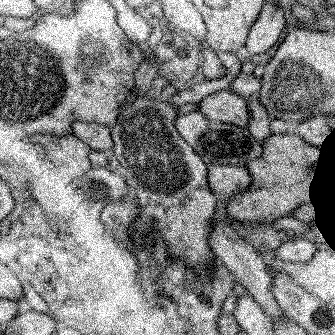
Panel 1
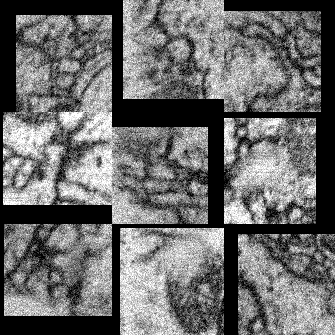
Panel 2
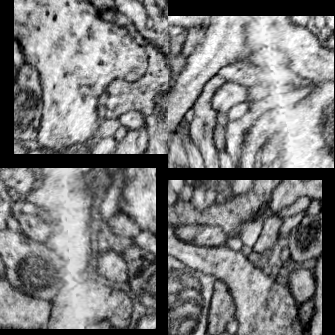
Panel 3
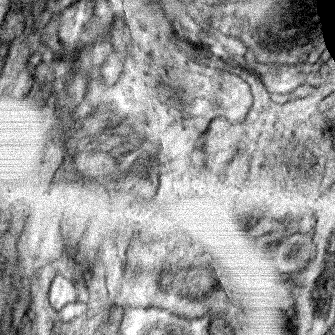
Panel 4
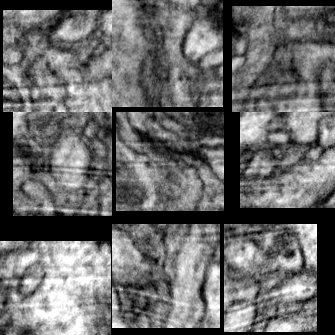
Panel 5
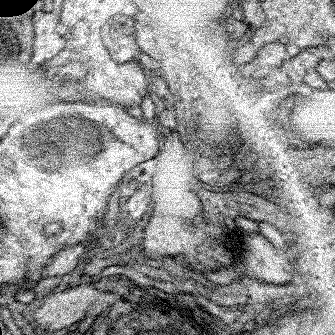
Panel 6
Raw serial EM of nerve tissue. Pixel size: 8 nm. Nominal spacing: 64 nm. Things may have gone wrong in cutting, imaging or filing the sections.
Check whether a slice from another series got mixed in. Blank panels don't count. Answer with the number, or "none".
1

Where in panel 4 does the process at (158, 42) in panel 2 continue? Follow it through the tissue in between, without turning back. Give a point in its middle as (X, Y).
(95, 124)

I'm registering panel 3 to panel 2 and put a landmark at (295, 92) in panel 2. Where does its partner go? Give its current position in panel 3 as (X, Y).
(150, 72)

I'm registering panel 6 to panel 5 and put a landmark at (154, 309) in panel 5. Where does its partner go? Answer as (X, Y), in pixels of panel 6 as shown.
(216, 318)

